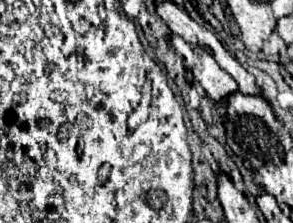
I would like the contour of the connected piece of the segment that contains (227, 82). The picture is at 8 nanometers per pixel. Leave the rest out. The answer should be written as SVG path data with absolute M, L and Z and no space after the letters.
M171 35L169 41L171 41L173 49L179 55L183 55L187 67L193 71L195 79L203 85L209 99L223 103L229 95L233 95L239 89L235 79L217 65L217 61L211 57L211 53L207 53L201 47L187 45L179 35Z

